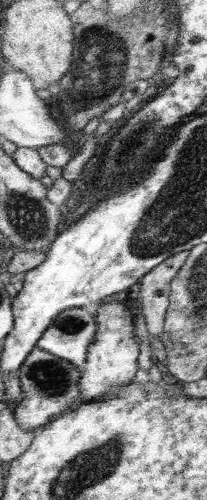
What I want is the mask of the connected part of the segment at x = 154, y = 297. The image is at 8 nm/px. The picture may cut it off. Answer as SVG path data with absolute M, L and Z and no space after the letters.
M185 250L167 258L157 268L151 270L139 284L142 299L141 309L145 316L148 333L155 335L162 342L172 283L183 269L189 255L190 251Z

